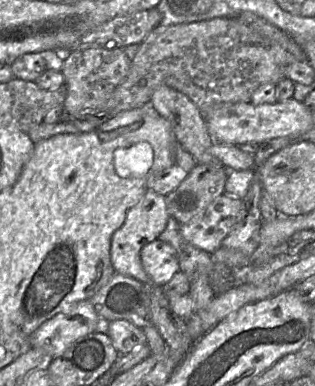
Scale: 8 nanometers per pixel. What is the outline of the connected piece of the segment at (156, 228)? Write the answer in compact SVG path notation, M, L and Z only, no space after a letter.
M147 189L142 199L128 211L124 223L112 236L110 258L115 272L131 276L142 283L152 283L142 266L140 251L144 245L158 239L158 236L166 228L170 217L165 196L156 193L152 189Z

